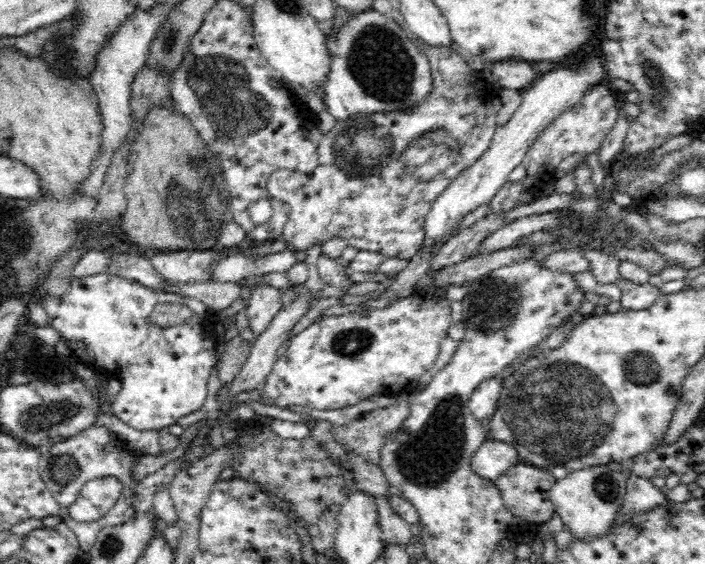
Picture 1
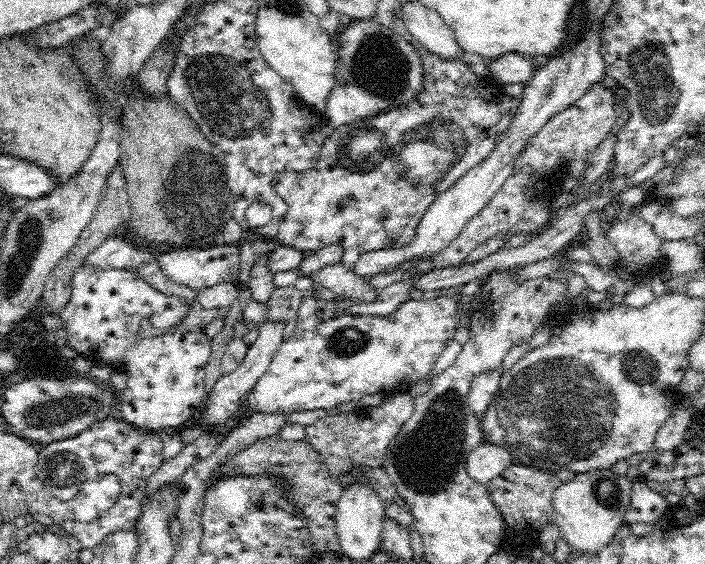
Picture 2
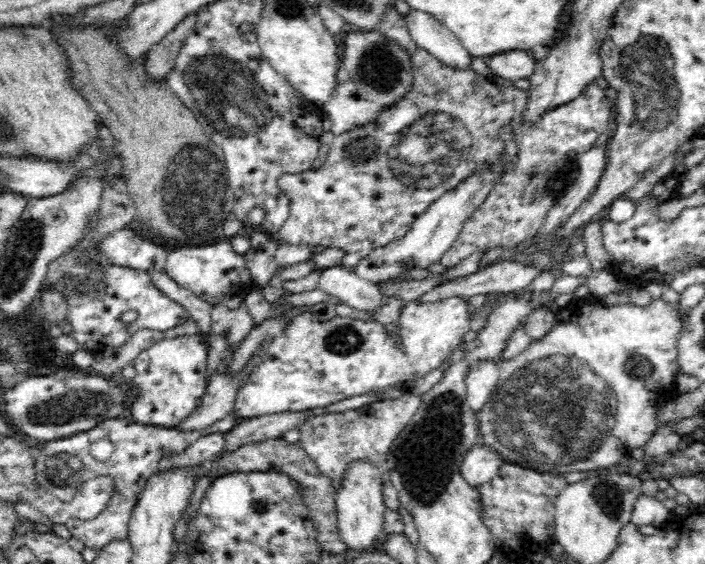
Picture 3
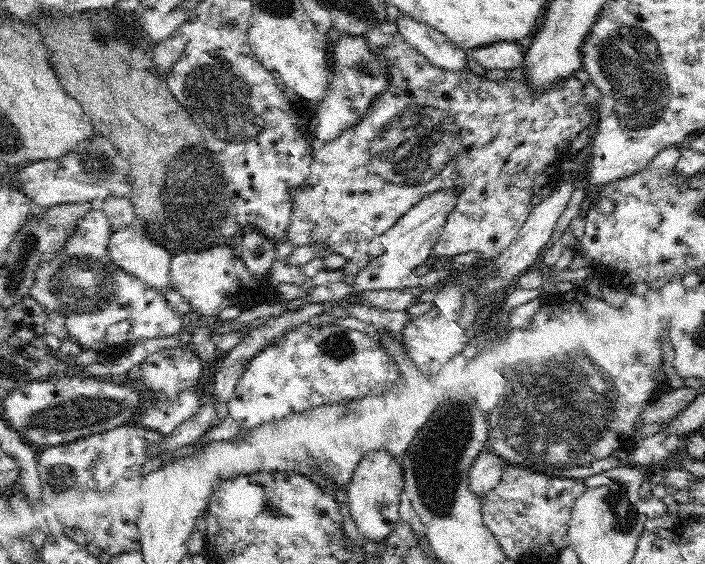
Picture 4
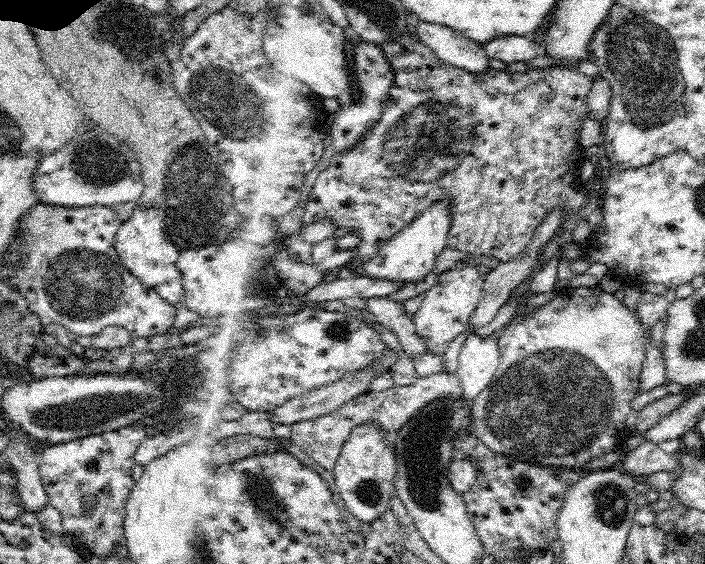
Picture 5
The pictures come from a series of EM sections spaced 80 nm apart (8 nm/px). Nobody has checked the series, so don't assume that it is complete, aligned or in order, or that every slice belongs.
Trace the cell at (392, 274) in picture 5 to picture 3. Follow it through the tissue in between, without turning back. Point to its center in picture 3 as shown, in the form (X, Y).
(432, 236)

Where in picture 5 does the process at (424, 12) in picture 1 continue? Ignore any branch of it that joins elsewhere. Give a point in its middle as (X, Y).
(454, 50)

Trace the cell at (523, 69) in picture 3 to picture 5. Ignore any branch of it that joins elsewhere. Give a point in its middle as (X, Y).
(511, 49)

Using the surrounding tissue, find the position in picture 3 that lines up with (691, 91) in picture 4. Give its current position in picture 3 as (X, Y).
(704, 95)

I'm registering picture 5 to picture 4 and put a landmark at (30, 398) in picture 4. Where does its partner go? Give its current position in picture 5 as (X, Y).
(31, 397)

